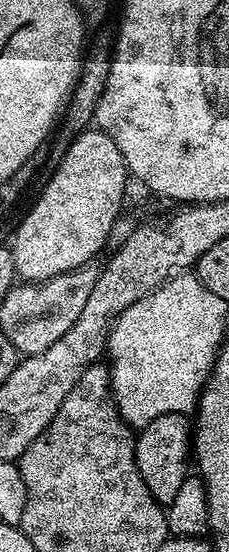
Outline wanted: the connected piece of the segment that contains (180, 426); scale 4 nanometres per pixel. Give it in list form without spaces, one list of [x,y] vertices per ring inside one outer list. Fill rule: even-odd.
[[[184,413],[161,414],[161,418],[153,418],[153,422],[138,429],[135,437],[137,470],[157,503],[166,506],[173,502],[177,490],[181,490],[181,482],[187,480],[187,463],[190,465],[192,460],[193,424]]]

